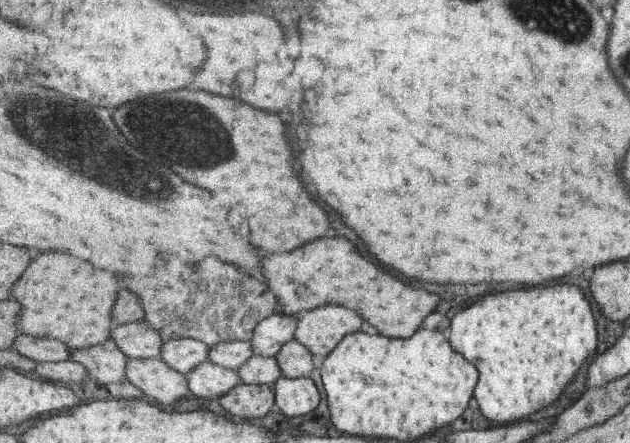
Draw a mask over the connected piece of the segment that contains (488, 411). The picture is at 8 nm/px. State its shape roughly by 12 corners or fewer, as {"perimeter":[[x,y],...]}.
{"perimeter":[[574,285],[488,295],[447,334],[499,425],[558,401],[599,346]]}

